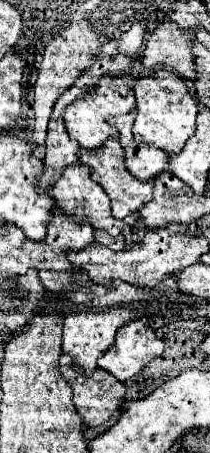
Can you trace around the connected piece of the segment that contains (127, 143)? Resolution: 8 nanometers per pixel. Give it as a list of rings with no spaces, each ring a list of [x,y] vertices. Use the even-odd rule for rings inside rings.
[[[135,112],[127,116],[117,116],[113,118],[117,130],[119,130],[119,142],[125,150],[125,168],[139,180],[149,182],[157,174],[161,174],[167,166],[167,154],[161,150],[155,150],[151,146],[139,146],[133,138],[131,132],[125,132],[125,128],[131,128],[131,122],[135,120]]]

